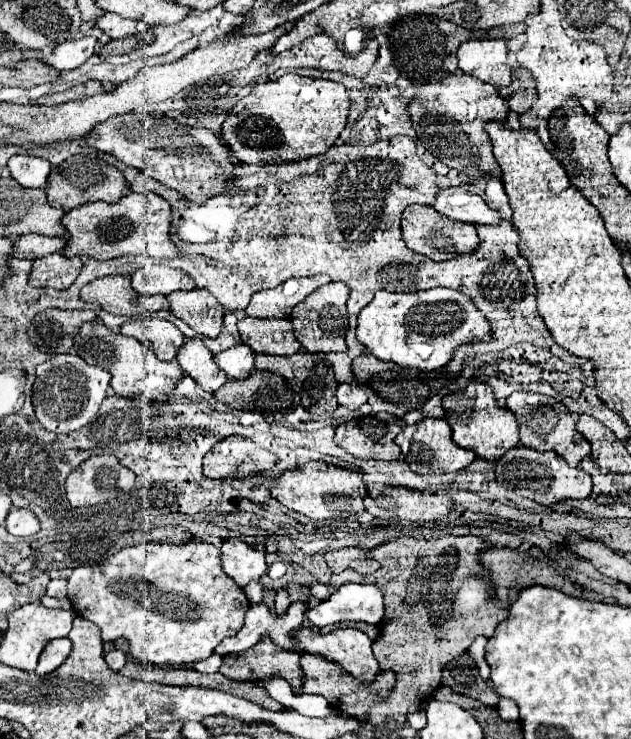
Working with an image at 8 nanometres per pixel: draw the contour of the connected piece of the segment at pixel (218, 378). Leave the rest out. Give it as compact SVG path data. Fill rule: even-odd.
M200 338L186 340L186 344L180 346L176 360L182 366L184 374L192 376L206 392L218 390L228 380L226 374L214 364L212 352Z

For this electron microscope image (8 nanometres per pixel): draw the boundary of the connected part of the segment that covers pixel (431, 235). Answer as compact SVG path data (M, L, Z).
M408 206L402 214L402 240L406 242L406 246L412 252L424 254L430 260L452 260L472 248L478 246L478 234L476 234L476 226L472 224L464 224L464 222L454 222L450 218L444 218L442 214L434 212L432 206Z

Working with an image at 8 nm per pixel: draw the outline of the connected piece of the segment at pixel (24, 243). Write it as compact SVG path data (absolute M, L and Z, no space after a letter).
M24 234L24 236L14 238L12 256L36 260L54 252L62 252L64 246L66 246L66 240L58 236L48 238L48 236L38 236L38 234Z

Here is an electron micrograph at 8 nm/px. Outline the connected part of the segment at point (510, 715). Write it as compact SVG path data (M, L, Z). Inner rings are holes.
M502 698L496 710L504 720L518 720L518 706L508 698Z

